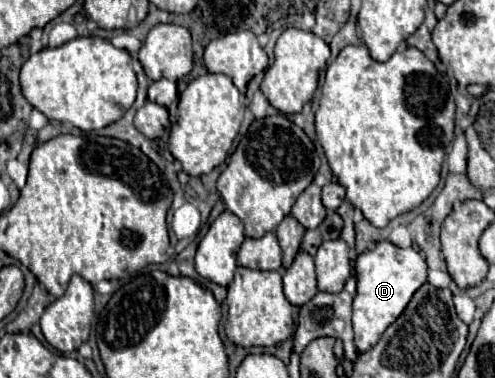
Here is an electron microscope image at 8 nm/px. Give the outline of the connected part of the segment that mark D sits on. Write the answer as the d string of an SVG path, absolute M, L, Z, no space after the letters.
M381 240L375 244L373 250L367 250L357 256L355 276L357 276L357 296L353 300L355 344L359 352L367 352L371 350L371 346L375 346L375 342L379 342L387 326L391 326L399 318L415 290L427 282L427 262L423 254L413 246L399 248L387 240Z

